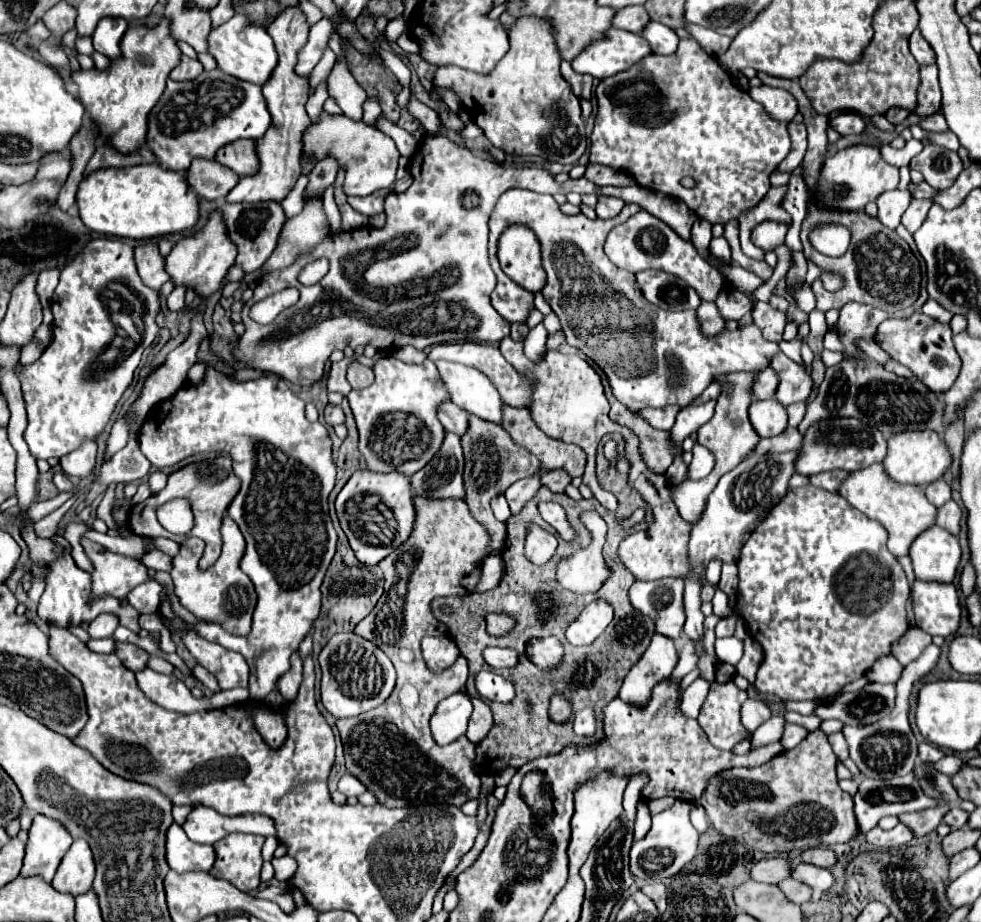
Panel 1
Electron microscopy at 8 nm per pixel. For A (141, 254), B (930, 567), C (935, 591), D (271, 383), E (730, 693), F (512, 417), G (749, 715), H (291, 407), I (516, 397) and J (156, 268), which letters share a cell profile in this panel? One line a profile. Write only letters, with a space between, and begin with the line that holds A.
A J
B
C
D H
E
F
G
I

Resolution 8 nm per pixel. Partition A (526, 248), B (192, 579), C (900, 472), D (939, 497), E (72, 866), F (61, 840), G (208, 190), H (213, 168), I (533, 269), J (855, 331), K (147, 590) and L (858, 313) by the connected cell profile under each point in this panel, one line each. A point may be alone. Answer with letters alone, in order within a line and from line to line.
A I
B
C
D
E
F
G H
J L
K

